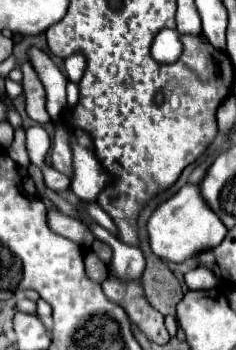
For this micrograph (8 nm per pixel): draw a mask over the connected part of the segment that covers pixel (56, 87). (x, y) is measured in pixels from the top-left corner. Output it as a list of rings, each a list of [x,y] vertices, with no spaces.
[[[28,52],[34,70],[38,72],[46,92],[46,110],[51,119],[61,119],[66,109],[66,74],[54,64],[54,60],[46,52]]]

